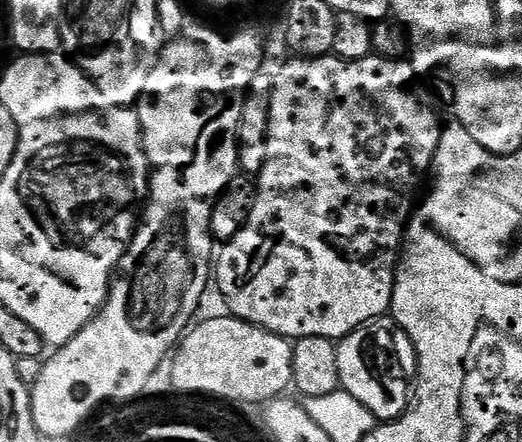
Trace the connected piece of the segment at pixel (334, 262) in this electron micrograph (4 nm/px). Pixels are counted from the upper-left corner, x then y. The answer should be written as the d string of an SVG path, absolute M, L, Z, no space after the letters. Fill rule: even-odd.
M292 56L289 59L289 62L282 63L272 74L268 143L264 163L255 179L257 187L255 186L256 191L252 199L252 211L238 236L234 236L219 247L214 258L214 286L215 289L216 286L220 289L220 294L228 305L227 313L231 317L241 318L244 322L289 340L306 336L339 340L354 332L359 326L383 319L389 313L392 304L392 285L396 279L396 263L400 257L408 220L414 209L412 197L420 186L420 177L423 174L425 177L431 171L442 121L440 122L435 108L432 107L433 95L418 81L411 61L375 56L349 62L335 56L327 58Z

